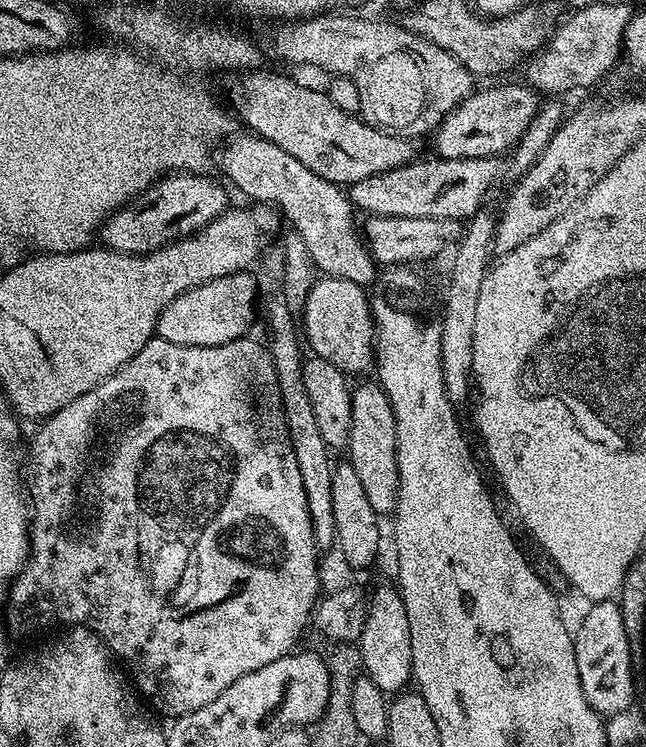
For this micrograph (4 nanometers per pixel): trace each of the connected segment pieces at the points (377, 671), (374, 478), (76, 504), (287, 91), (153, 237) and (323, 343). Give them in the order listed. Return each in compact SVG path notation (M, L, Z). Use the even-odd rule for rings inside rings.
M380 584L370 592L366 622L362 626L358 637L358 649L363 664L363 675L377 684L386 694L399 694L409 687L413 679L412 647L410 646L410 618L406 618L406 606L402 602L399 591L388 584Z
M366 382L351 391L351 426L348 431L346 458L354 466L366 498L379 516L395 511L400 485L397 462L396 416L390 406L388 393L377 383Z
M153 338L119 368L110 378L106 378L101 384L94 386L88 393L82 394L81 397L74 398L64 408L61 408L52 416L48 417L41 423L40 429L36 432L36 437L32 440L32 472L40 479L40 484L44 488L36 488L30 492L30 555L28 563L20 571L19 576L12 582L11 589L8 593L7 607L17 608L20 612L32 612L32 624L36 628L48 628L51 624L66 626L69 620L88 620L88 625L92 624L92 632L103 638L108 645L108 651L112 653L117 661L125 660L132 667L132 672L136 675L135 687L141 693L152 699L152 704L167 718L184 716L187 712L198 710L206 706L206 702L214 702L222 690L226 690L238 678L250 674L254 670L262 670L262 666L274 662L278 658L289 655L297 647L300 635L304 632L304 627L309 627L310 621L314 616L314 609L318 603L316 591L320 588L320 572L316 569L316 539L310 522L309 510L306 506L306 492L302 490L302 474L298 474L298 462L294 458L294 450L290 446L290 438L286 430L284 421L284 411L280 409L280 391L278 390L278 378L274 370L272 356L268 353L267 347L263 344L255 344L248 338L226 342L222 346L182 346L170 342L167 338ZM212 398L242 398L242 410L232 418L236 426L228 428L228 464L212 464Z
M276 72L256 74L252 80L242 80L229 86L228 96L232 99L231 111L245 124L249 133L255 134L264 140L269 140L274 146L302 162L307 170L312 170L319 178L339 186L351 186L362 182L371 176L401 168L413 163L417 157L415 139L400 137L382 129L376 129L361 119L359 115L344 112L338 109L329 99L327 91L315 92L288 76L279 76Z
M169 174L159 180L156 183L150 185L145 192L140 193L135 200L128 201L123 208L116 209L107 220L104 221L102 227L99 229L98 236L101 240L103 247L111 249L113 252L127 252L129 254L147 254L158 250L159 248L164 248L167 244L171 244L174 240L180 240L183 236L190 236L192 233L196 232L200 228L205 228L207 224L210 223L212 219L216 216L220 216L224 212L225 208L229 205L230 200L227 200L226 194L222 187L218 186L216 183L210 180L200 180L204 178L197 178L192 174Z
M332 277L317 279L304 310L302 334L306 344L312 348L313 355L338 366L341 372L354 376L358 372L368 371L375 363L375 321L372 319L371 301L365 287L361 284Z

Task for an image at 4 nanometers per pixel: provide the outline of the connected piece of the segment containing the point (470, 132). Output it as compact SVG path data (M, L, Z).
M496 82L493 88L484 88L473 91L471 96L467 96L461 104L459 104L453 112L446 117L442 123L434 129L434 137L436 136L436 152L435 155L442 160L461 160L462 158L486 158L487 156L503 157L509 150L515 148L516 144L522 138L522 134L526 130L526 126L530 126L530 122L534 122L534 114L540 109L542 103L541 97L538 95L535 88L528 87L527 83L519 82L520 84L500 84L504 82Z

